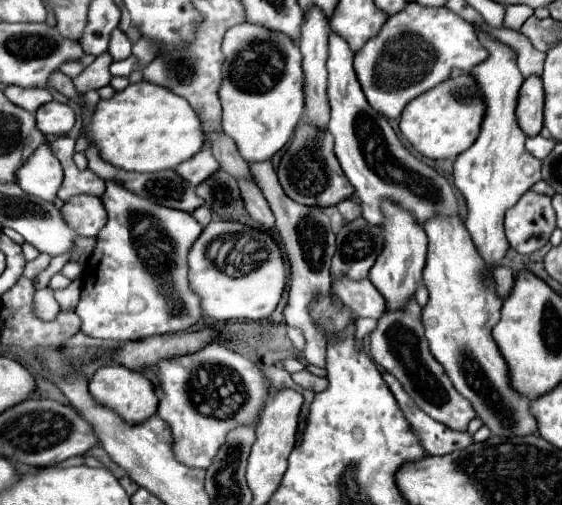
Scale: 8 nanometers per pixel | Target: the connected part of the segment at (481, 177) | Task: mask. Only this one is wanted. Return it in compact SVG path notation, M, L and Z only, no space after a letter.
M479 34L479 40L489 50L489 58L481 62L471 74L479 82L483 96L487 98L487 114L481 126L481 134L475 144L459 154L453 164L455 188L463 194L467 204L465 226L473 238L479 256L487 262L485 270L493 270L507 254L509 242L503 234L503 214L535 184L541 180L543 162L533 158L525 150L525 134L517 126L515 106L517 94L523 84L523 76L517 68L517 56L501 42L493 42Z

